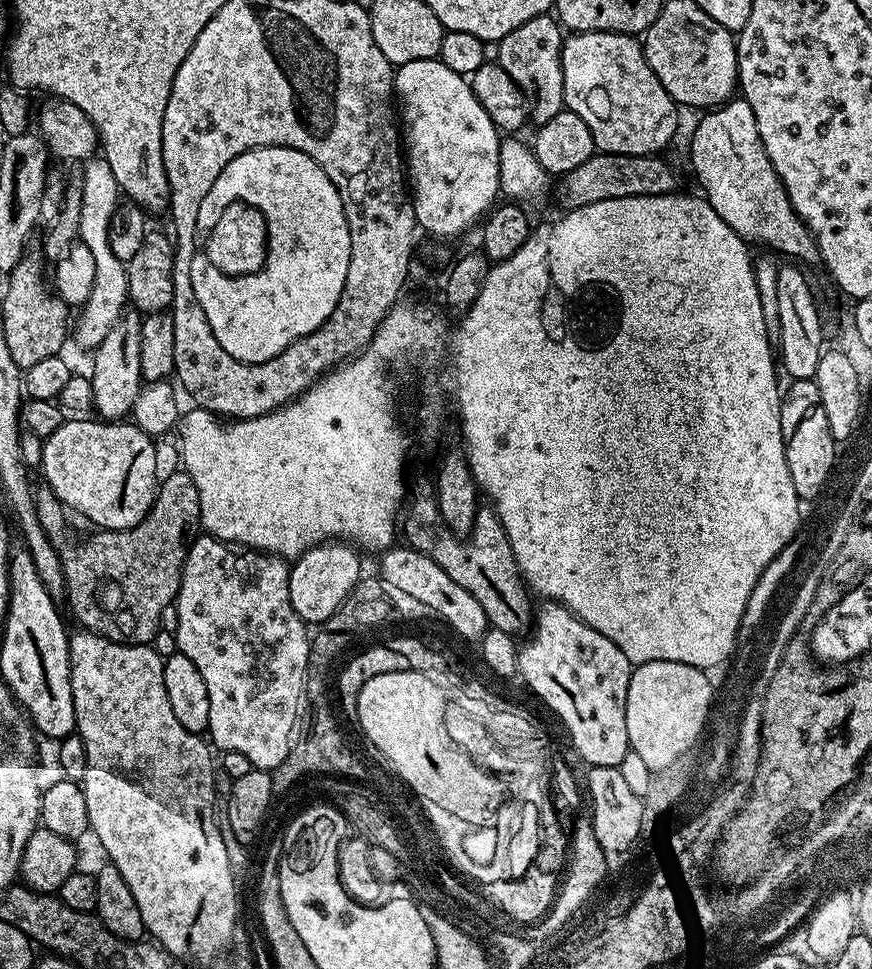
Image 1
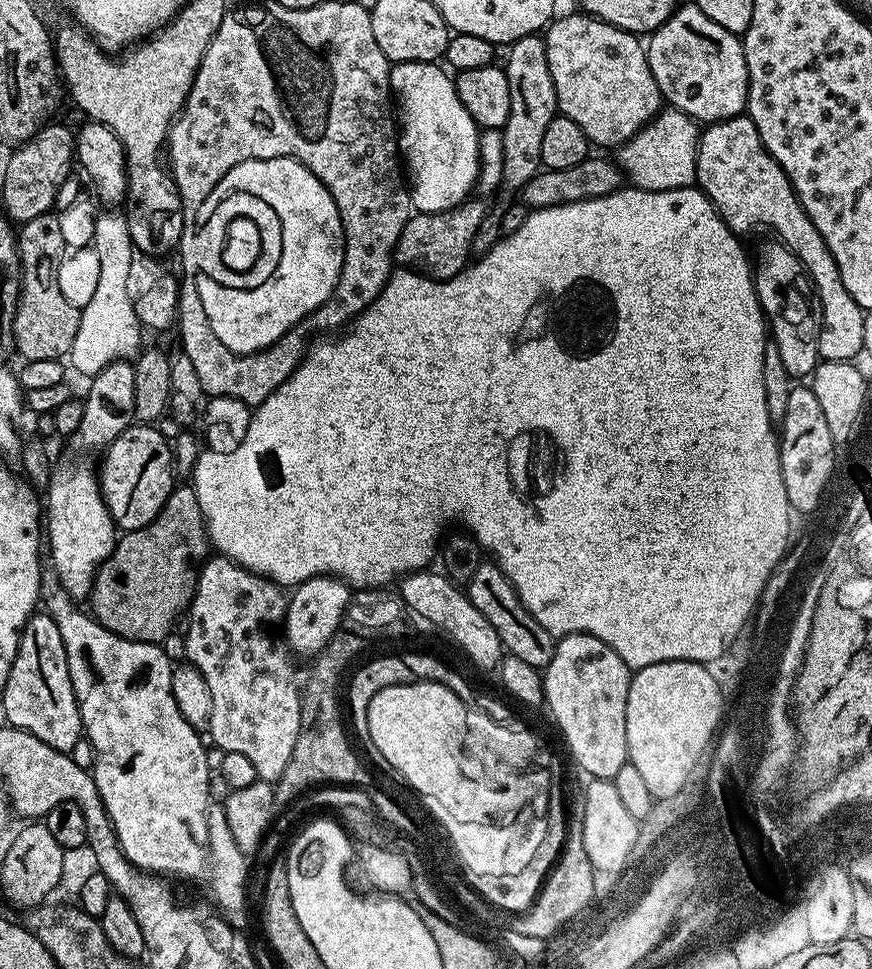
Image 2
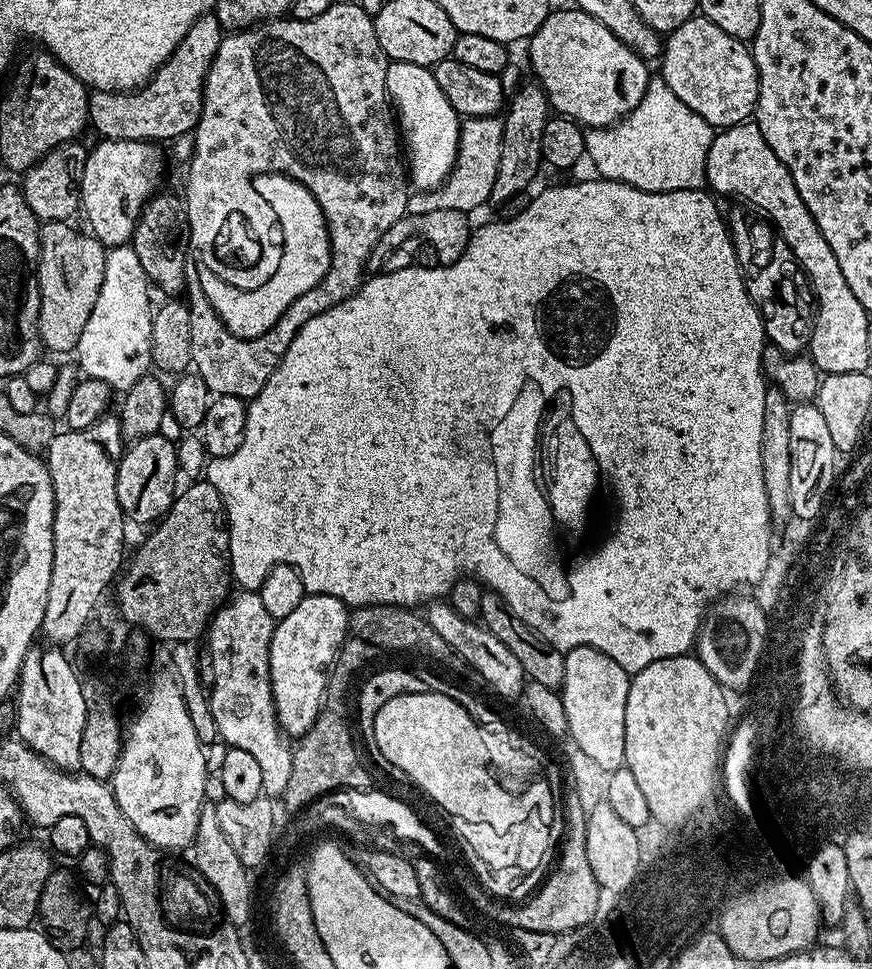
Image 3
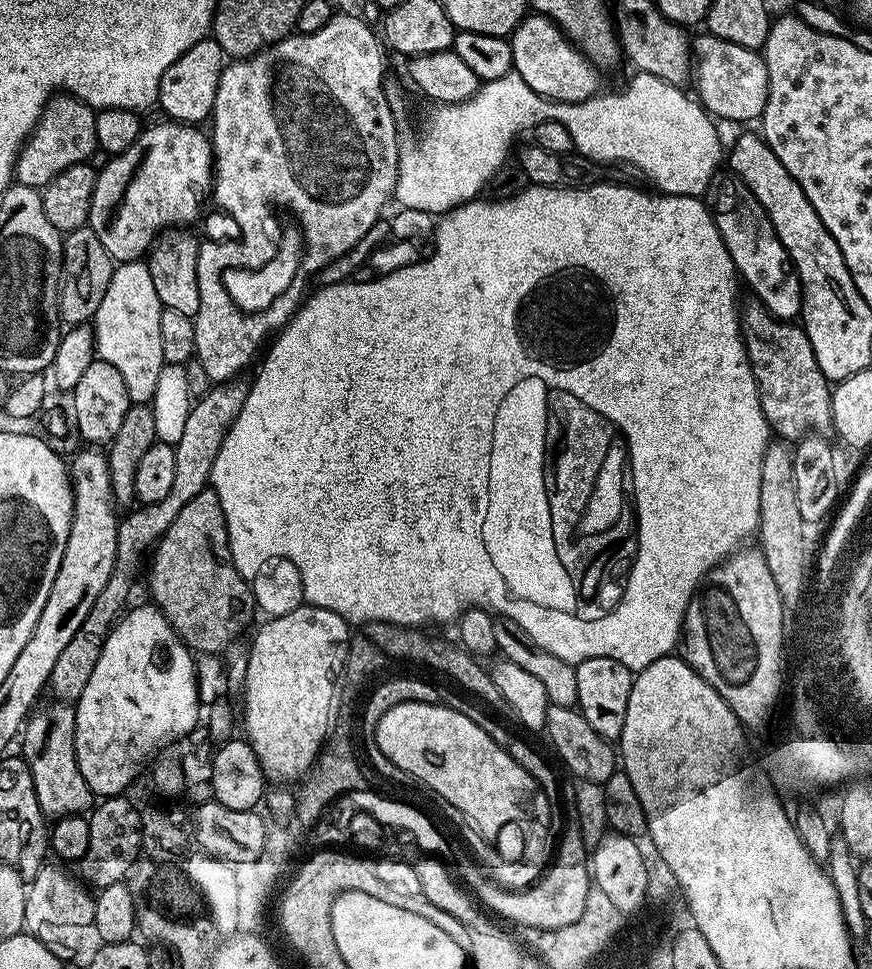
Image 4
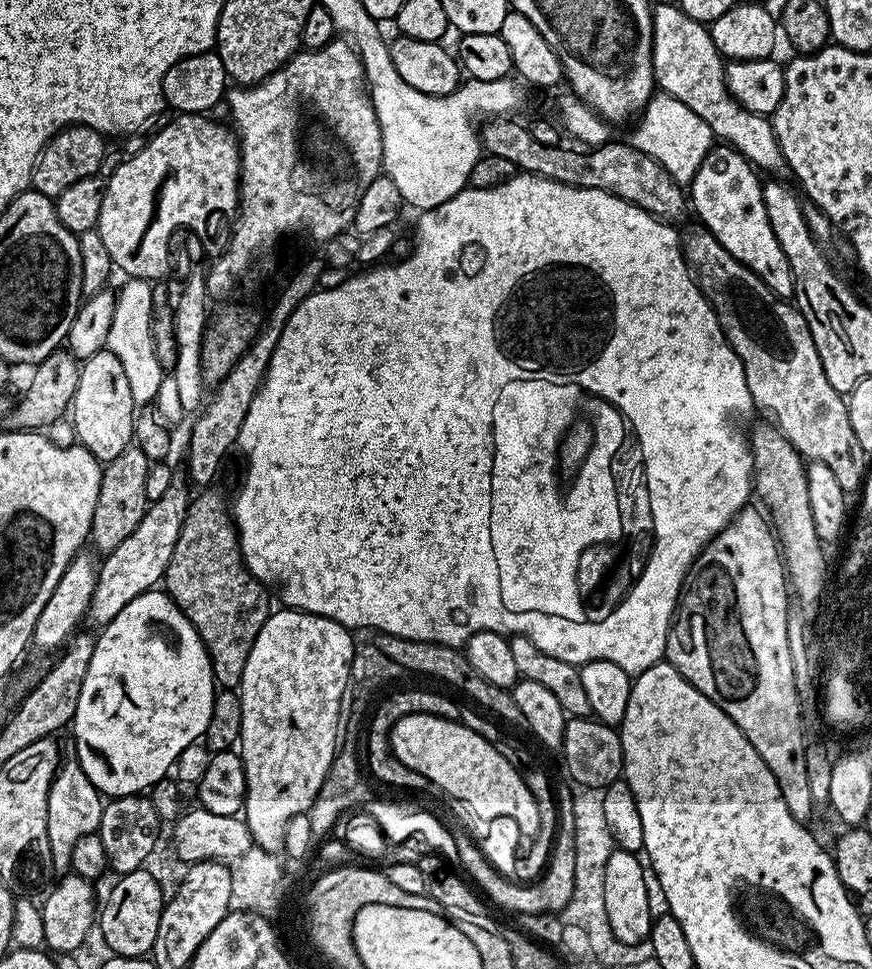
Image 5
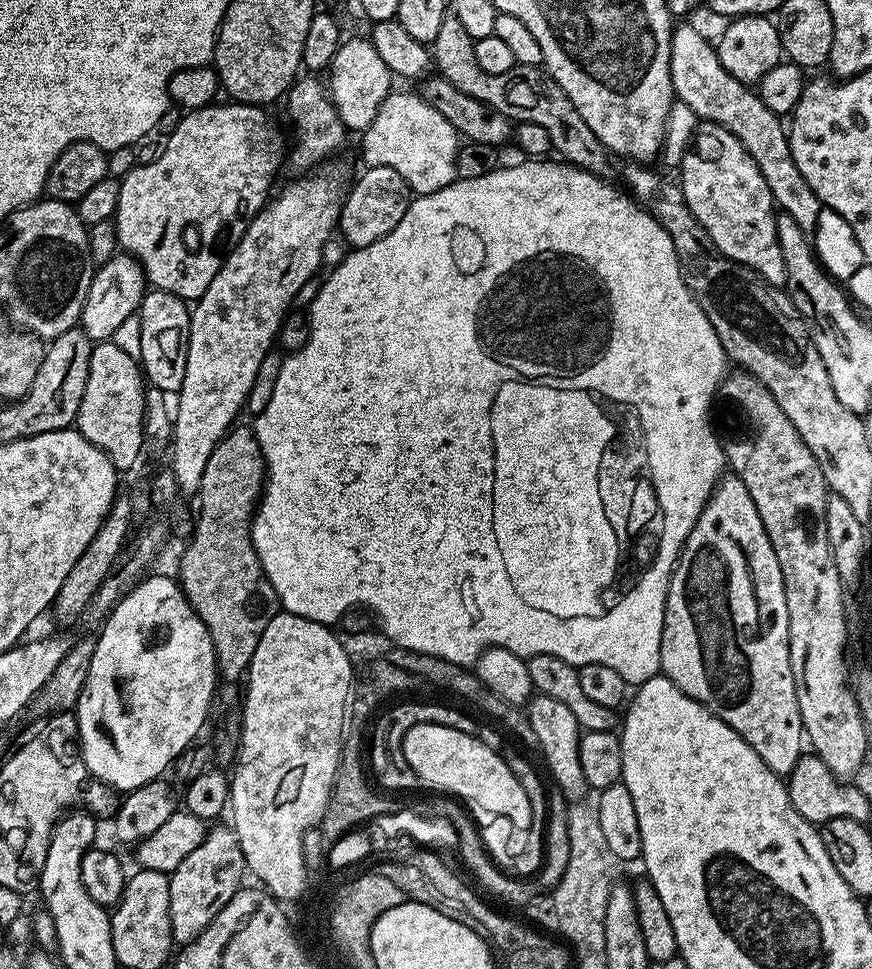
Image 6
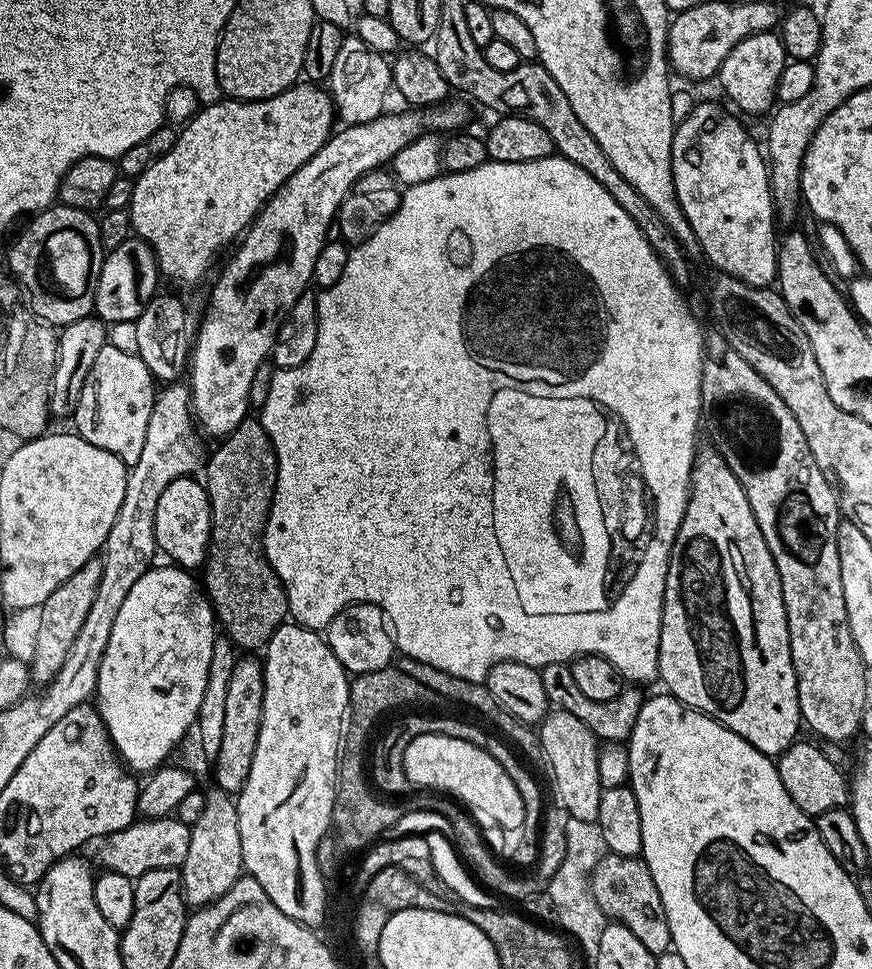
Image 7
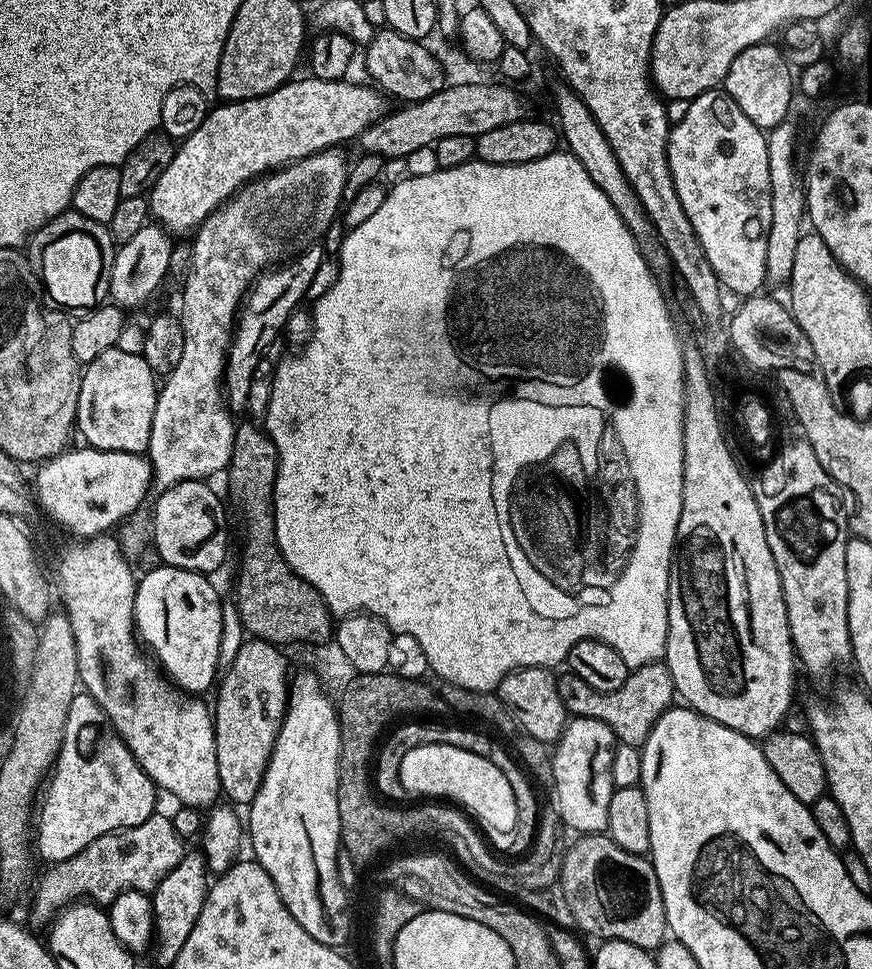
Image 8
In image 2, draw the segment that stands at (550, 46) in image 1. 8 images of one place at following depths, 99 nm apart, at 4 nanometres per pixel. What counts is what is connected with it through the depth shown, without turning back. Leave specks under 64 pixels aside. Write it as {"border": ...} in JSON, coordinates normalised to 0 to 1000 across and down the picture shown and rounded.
{"border":[[[623,36],[594,39],[581,51],[583,63],[576,66],[580,85],[585,85],[585,122],[580,122],[573,136],[576,142],[576,180],[573,185],[580,195],[597,196],[615,179],[620,176],[622,141],[626,130],[639,120],[635,80],[631,80],[631,68],[626,64],[626,47]]]}

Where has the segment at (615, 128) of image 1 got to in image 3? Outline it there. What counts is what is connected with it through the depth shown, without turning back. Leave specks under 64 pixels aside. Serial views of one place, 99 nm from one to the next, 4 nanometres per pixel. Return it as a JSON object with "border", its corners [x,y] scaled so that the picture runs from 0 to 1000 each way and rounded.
{"border":[[[651,6],[651,8],[639,7],[636,10],[630,11],[628,18],[622,23],[622,27],[617,27],[617,31],[604,42],[606,62],[610,65],[610,74],[614,86],[619,88],[619,91],[626,97],[628,102],[628,110],[634,117],[643,120],[651,120],[655,124],[659,124],[662,128],[669,130],[671,133],[675,132],[696,132],[700,128],[708,128],[718,118],[722,118],[722,114],[727,114],[727,109],[732,109],[732,105],[736,105],[736,97],[741,97],[741,89],[745,82],[743,75],[744,68],[741,62],[720,46],[716,46],[709,38],[690,25],[685,19],[678,18],[672,12],[666,12],[659,6]]]}

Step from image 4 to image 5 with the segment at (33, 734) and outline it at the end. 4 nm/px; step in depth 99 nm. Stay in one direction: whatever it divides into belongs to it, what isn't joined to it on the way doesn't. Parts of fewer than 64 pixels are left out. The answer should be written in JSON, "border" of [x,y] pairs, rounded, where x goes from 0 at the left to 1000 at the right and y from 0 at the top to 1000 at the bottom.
{"border":[[[75,783],[60,804],[53,832],[54,882],[60,883],[62,895],[77,897],[81,893],[85,869],[89,869],[89,865],[99,861],[111,858],[119,831],[117,818],[106,810],[103,803],[99,803],[91,784]]]}

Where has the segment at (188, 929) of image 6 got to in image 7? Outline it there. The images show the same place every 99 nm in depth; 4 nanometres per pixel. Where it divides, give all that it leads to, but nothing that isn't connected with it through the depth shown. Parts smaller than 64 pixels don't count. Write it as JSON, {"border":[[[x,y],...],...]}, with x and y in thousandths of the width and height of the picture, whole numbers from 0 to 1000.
{"border":[[[240,813],[235,816],[231,843],[218,852],[218,877],[213,877],[211,891],[205,895],[211,927],[220,935],[237,935],[255,927],[280,900],[269,825],[252,813]]]}

